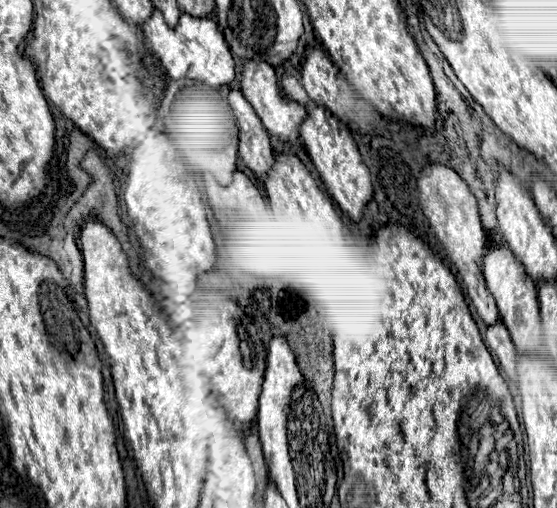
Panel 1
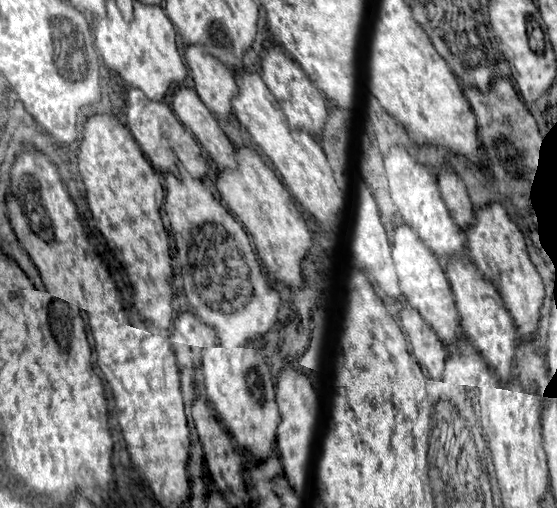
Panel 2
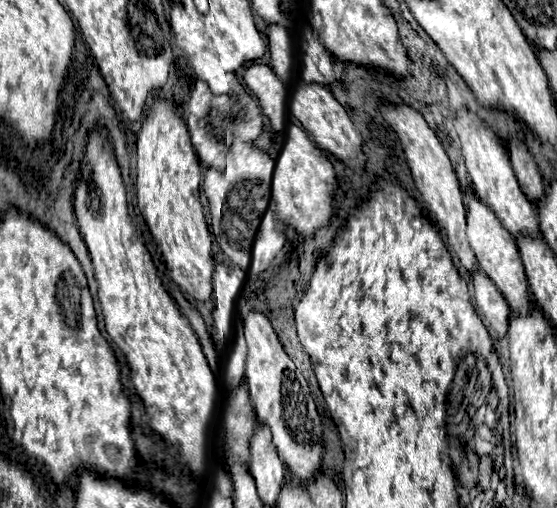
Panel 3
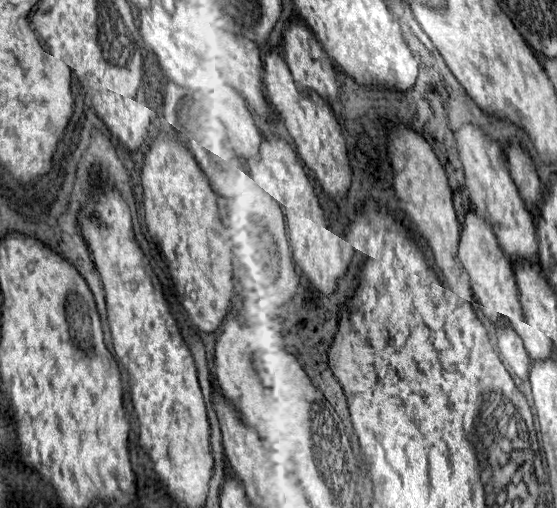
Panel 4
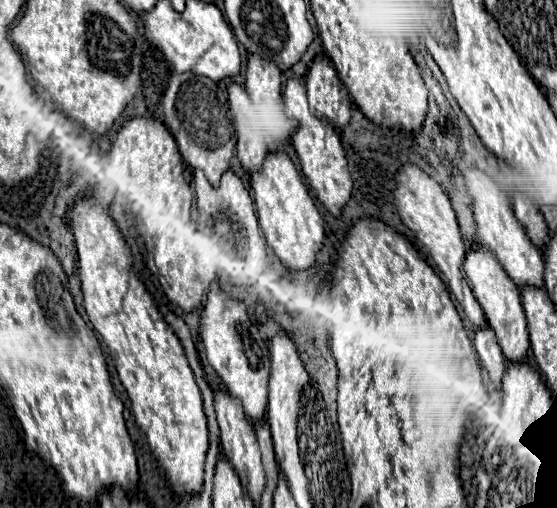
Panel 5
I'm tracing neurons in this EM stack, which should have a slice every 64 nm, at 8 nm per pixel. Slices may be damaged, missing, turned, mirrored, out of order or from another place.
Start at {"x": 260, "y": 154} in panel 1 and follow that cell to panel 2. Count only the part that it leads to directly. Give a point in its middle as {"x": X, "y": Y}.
{"x": 189, "y": 107}

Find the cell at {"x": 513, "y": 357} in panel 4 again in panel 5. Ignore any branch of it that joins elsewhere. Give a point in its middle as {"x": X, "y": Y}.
{"x": 486, "y": 344}

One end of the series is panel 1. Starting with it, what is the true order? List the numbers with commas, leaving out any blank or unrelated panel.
1, 5, 4, 3, 2

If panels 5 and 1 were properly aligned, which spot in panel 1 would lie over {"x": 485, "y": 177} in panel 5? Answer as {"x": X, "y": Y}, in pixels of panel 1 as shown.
{"x": 506, "y": 162}

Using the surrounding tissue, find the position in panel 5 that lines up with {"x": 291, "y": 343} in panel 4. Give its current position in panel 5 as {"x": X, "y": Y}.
{"x": 292, "y": 325}

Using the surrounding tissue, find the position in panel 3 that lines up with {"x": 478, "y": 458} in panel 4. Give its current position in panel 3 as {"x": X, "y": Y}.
{"x": 447, "y": 435}

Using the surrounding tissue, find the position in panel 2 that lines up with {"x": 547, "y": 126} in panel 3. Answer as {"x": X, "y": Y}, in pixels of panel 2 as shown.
{"x": 475, "y": 162}

